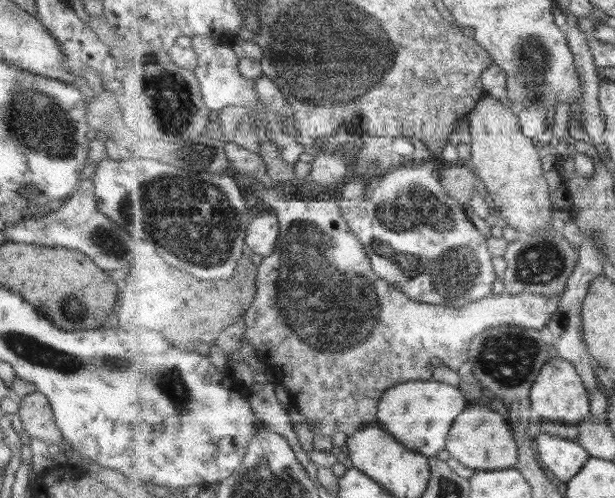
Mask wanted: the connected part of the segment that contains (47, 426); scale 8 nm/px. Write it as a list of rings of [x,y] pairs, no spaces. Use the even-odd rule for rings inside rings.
[[[38,391],[25,395],[18,405],[17,414],[22,423],[22,429],[32,441],[40,440],[47,445],[60,444],[63,437],[56,428],[53,413],[48,400]]]

